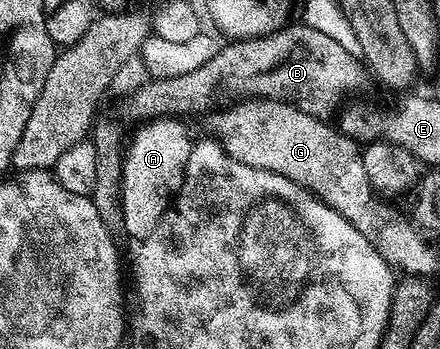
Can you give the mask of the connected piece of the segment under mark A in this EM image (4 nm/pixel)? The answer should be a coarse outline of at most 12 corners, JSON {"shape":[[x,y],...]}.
{"shape":[[172,115],[127,142],[123,232],[158,227],[184,182],[194,141]]}

